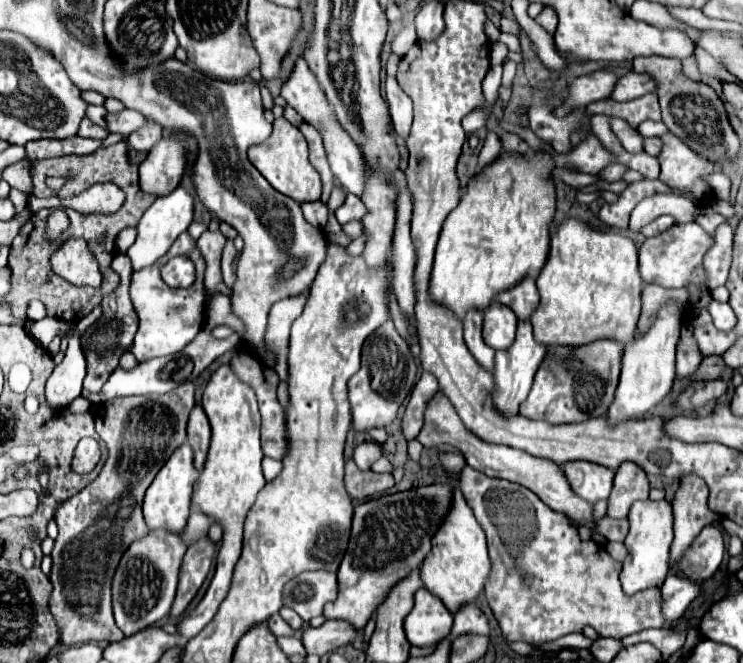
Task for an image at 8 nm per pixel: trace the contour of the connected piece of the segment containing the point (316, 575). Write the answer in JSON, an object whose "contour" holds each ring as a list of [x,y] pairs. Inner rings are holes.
{"contour":[[[305,571],[293,577],[291,583],[285,583],[283,589],[283,605],[293,609],[303,621],[319,617],[323,613],[323,605],[327,601],[333,601],[335,597],[337,597],[337,575],[331,571]]]}

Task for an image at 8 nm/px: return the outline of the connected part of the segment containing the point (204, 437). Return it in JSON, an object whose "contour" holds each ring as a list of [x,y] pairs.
{"contour":[[[201,405],[193,407],[187,427],[189,427],[187,439],[189,439],[189,445],[193,447],[193,453],[195,453],[195,467],[201,469],[207,459],[207,451],[209,451],[209,443],[211,443],[211,427],[209,427],[207,415]]]}

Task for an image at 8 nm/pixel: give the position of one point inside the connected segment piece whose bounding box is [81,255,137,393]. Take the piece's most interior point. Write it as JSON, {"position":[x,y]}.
{"position":[103,343]}

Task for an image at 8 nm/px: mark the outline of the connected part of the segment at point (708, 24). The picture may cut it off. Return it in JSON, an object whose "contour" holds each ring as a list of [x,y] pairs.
{"contour":[[[669,7],[671,15],[675,15],[677,19],[693,25],[693,27],[699,27],[699,29],[721,29],[719,21],[715,19],[707,19],[701,11],[697,9],[683,9],[683,7]]]}

